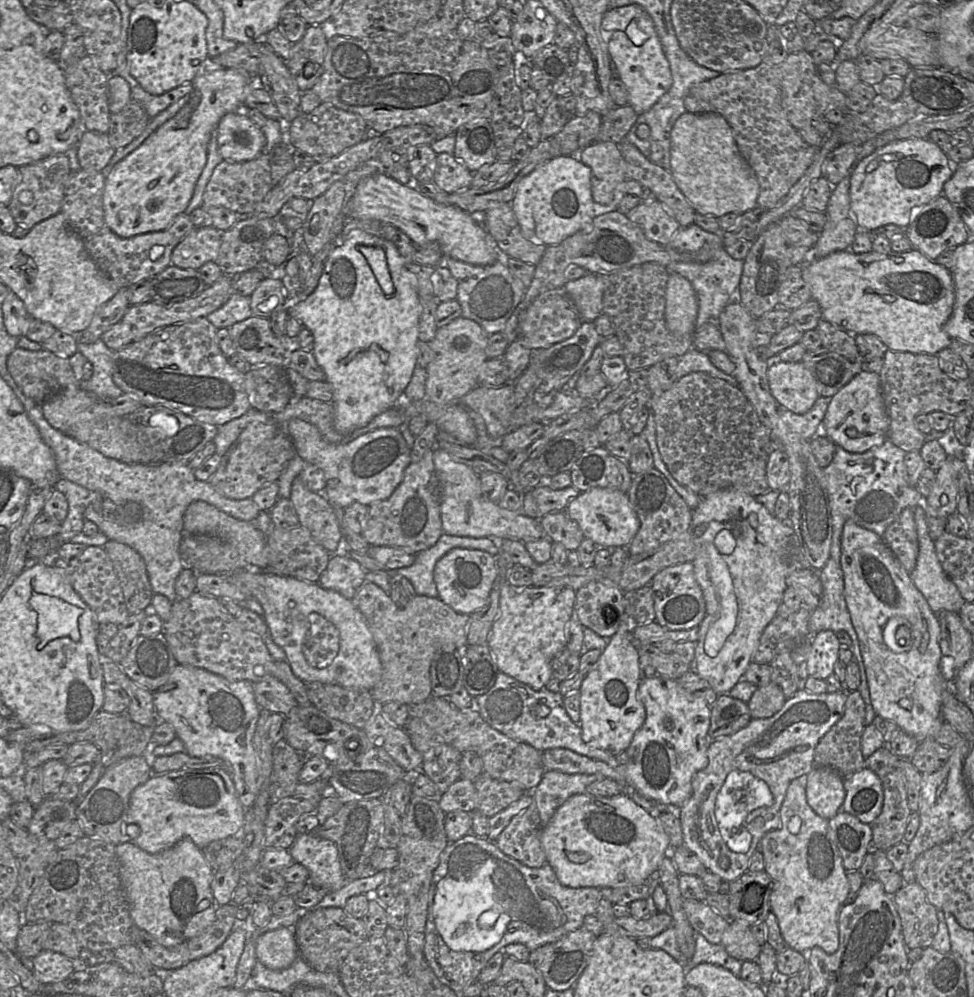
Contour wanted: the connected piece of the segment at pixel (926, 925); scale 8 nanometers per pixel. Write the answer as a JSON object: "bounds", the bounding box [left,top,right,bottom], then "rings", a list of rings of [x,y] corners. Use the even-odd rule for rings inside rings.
{"bounds":[894,883,938,949],"rings":[[[905,883],[894,895],[907,949],[931,947],[938,932],[937,909],[917,883]]]}

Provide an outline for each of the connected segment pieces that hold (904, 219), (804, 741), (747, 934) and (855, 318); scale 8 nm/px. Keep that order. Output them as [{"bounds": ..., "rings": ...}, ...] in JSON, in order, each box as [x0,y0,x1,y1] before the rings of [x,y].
[{"bounds":[849,138,957,231],"rings":[[[909,138],[889,143],[883,147],[876,149],[873,153],[862,158],[861,160],[858,160],[850,172],[850,190],[849,190],[850,209],[857,225],[867,231],[872,231],[888,224],[899,226],[905,230],[910,224],[915,212],[920,207],[928,204],[933,199],[942,194],[943,186],[945,182],[949,180],[953,175],[955,165],[957,164],[955,163],[954,165],[950,164],[950,159],[948,155],[937,144],[930,141],[929,139],[917,139],[917,138]]]},{"bounds":[680,690,848,882],"rings":[[[798,690],[791,698],[786,699],[784,706],[770,718],[751,719],[751,721],[738,732],[727,735],[715,740],[710,740],[707,750],[708,766],[697,772],[692,780],[693,793],[688,802],[681,807],[680,821],[683,831],[683,844],[694,852],[705,868],[719,876],[723,882],[733,882],[748,871],[749,859],[755,851],[759,850],[760,841],[768,832],[781,828],[780,810],[785,799],[787,789],[793,779],[807,775],[814,768],[814,752],[820,739],[830,730],[830,728],[842,717],[845,708],[845,702],[848,696],[846,690],[838,692],[825,692],[815,694],[806,690]]]},{"bounds":[721,920,761,962],"rings":[[[732,920],[722,935],[721,945],[729,956],[741,962],[756,961],[761,951],[751,931],[743,920]]]},{"bounds":[802,249,955,355],"rings":[[[911,249],[906,252],[895,252],[892,250],[885,254],[873,250],[861,254],[855,254],[850,250],[836,251],[822,258],[809,258],[805,264],[802,264],[802,277],[810,289],[812,299],[817,301],[821,308],[821,319],[831,323],[837,328],[844,329],[852,335],[873,334],[892,351],[910,352],[914,354],[936,355],[941,350],[948,348],[951,343],[952,339],[944,331],[943,327],[952,314],[955,302],[955,286],[952,273],[916,249]]]}]

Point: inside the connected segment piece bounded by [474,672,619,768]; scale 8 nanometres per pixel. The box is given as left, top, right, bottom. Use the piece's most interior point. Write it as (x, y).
(538, 718)

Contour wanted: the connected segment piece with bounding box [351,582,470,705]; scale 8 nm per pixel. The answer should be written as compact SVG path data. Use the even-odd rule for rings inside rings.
M373 582L364 583L351 600L365 617L382 665L381 678L370 690L373 702L394 701L411 705L429 698L432 694L429 674L432 658L443 646L467 643L470 616L454 611L439 597L417 594L400 608Z

